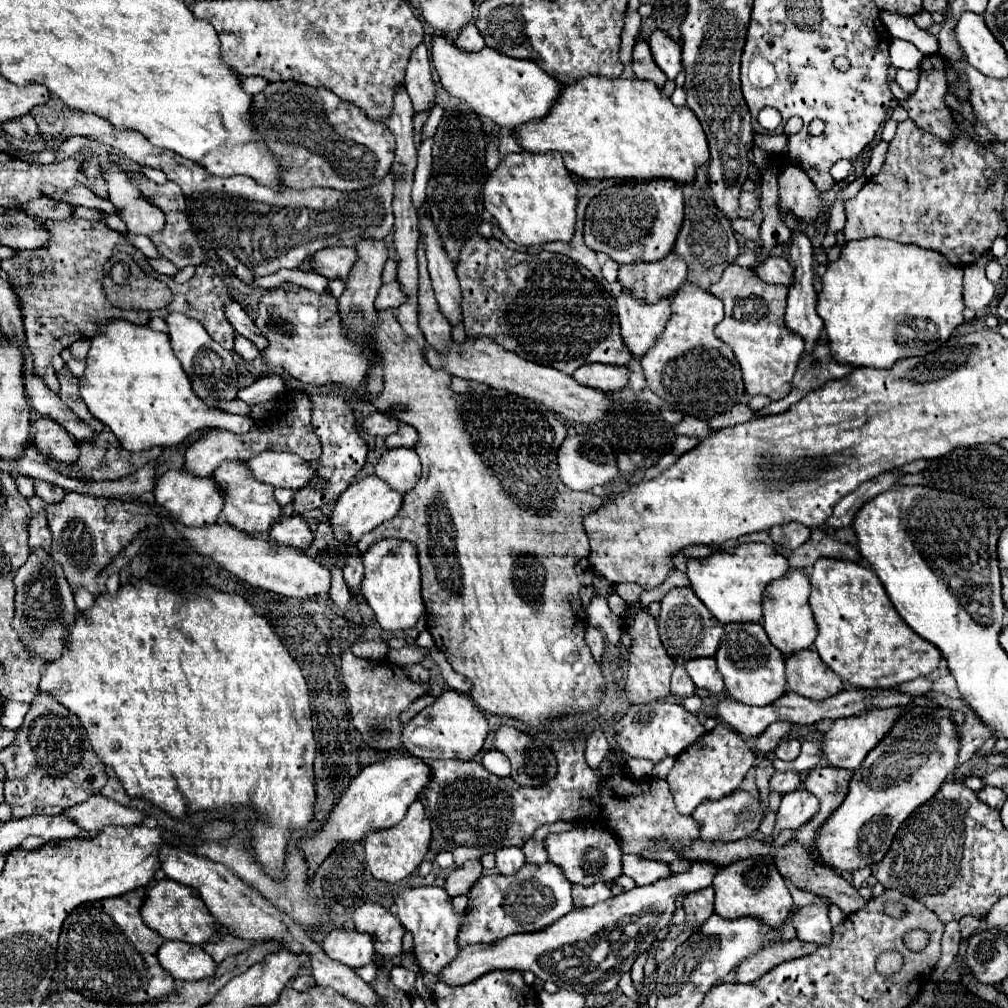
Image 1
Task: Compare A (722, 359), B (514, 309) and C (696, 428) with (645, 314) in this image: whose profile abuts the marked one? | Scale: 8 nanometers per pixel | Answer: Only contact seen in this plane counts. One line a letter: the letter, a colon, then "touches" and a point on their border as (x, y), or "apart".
A: touches (660, 333)
B: touches (620, 330)
C: apart

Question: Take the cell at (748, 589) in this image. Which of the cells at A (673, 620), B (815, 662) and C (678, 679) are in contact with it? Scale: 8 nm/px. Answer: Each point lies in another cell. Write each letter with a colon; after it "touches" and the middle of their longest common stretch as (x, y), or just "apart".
A: touches (705, 606)
B: apart
C: apart

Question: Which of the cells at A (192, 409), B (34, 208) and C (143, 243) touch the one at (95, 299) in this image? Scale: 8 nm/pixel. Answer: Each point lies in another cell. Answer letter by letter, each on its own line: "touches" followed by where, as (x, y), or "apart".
A: touches (117, 319)
B: touches (55, 219)
C: touches (131, 244)

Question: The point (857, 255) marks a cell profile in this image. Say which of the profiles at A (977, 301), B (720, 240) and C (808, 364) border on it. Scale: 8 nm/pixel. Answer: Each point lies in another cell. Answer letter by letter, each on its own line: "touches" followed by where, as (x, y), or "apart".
A: touches (962, 288)
B: apart
C: touches (832, 357)

